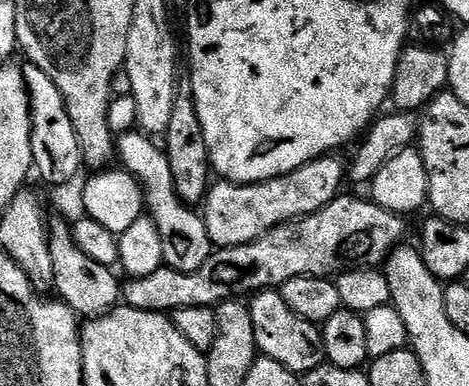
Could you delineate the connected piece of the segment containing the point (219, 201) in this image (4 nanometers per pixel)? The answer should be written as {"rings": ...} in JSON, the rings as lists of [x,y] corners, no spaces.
{"rings":[[[336,154],[319,156],[285,176],[275,176],[273,180],[263,180],[257,184],[233,184],[226,179],[216,182],[220,184],[213,183],[202,201],[206,234],[210,234],[213,245],[229,248],[249,244],[274,226],[325,208],[331,200],[341,195],[343,188],[340,187],[346,184],[346,164],[338,157]]]}

